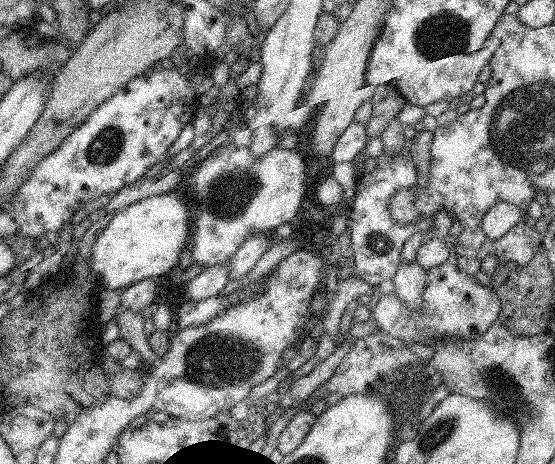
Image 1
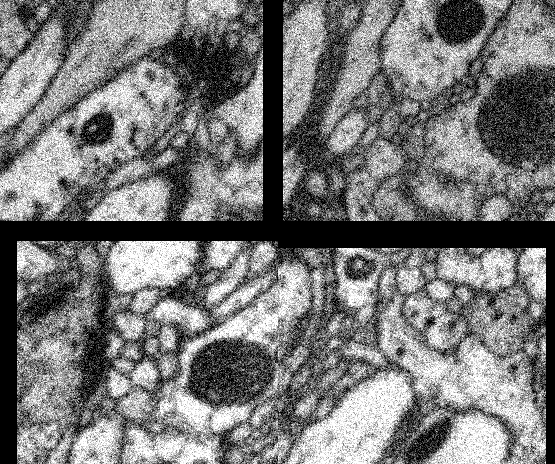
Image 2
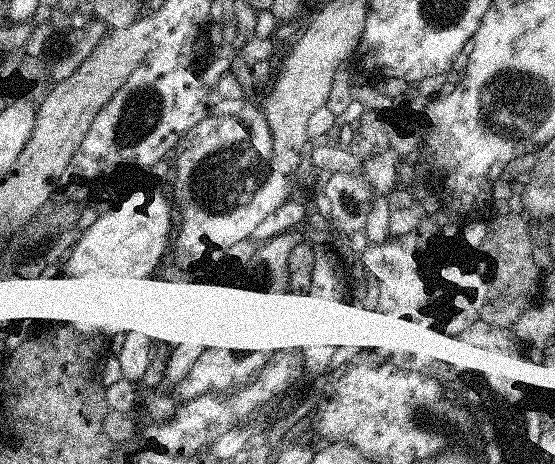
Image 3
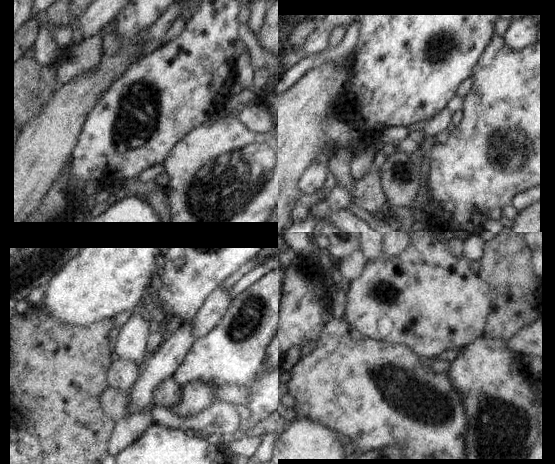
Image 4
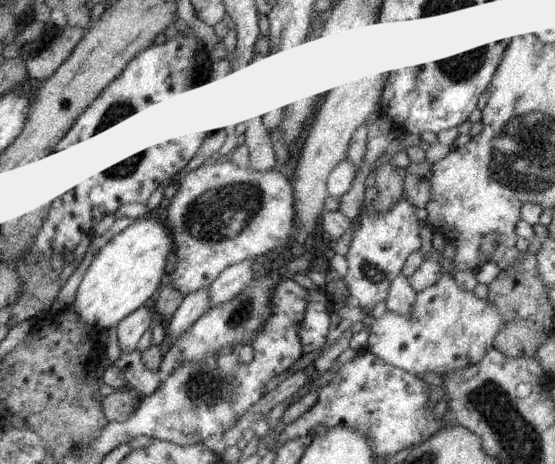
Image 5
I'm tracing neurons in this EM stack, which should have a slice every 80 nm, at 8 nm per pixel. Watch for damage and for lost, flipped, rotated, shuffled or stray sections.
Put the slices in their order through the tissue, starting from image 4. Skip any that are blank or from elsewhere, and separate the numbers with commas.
4, 3, 5, 1, 2

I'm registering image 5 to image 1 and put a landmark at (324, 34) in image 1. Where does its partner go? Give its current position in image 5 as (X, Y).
(328, 6)

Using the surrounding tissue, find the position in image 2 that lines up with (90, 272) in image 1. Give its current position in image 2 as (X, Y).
(95, 286)

